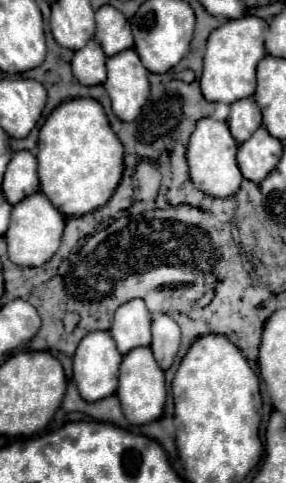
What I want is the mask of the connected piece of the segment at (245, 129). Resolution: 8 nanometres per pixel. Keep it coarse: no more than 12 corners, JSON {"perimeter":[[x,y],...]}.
{"perimeter":[[252,97],[230,105],[228,123],[234,139],[244,143],[262,125]]}

